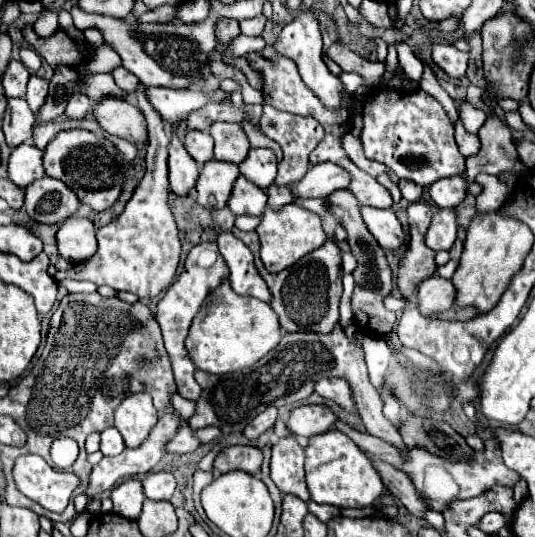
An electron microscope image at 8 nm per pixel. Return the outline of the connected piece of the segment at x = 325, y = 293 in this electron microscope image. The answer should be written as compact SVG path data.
M233 229L233 235L239 237L255 255L255 265L261 277L267 281L269 291L273 295L271 307L279 317L279 323L285 331L317 331L331 333L333 325L339 321L339 299L341 299L341 249L333 239L327 239L319 249L301 257L295 265L283 269L281 273L269 273L261 263L259 255L259 239L257 233L245 233Z

